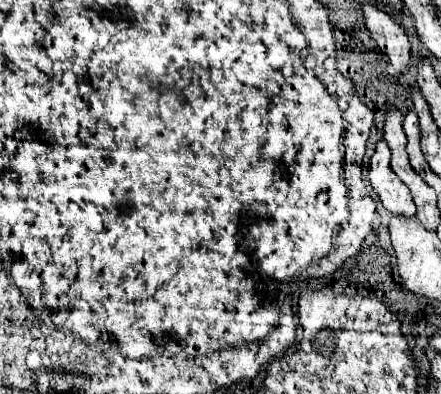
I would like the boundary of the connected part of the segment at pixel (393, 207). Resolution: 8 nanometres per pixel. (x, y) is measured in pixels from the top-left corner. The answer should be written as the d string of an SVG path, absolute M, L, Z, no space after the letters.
M385 140L377 142L377 150L371 158L371 168L369 168L369 178L371 184L381 200L381 204L385 206L385 210L389 210L395 216L415 216L415 204L411 200L409 188L397 178L397 174L391 170L389 164L391 152Z

